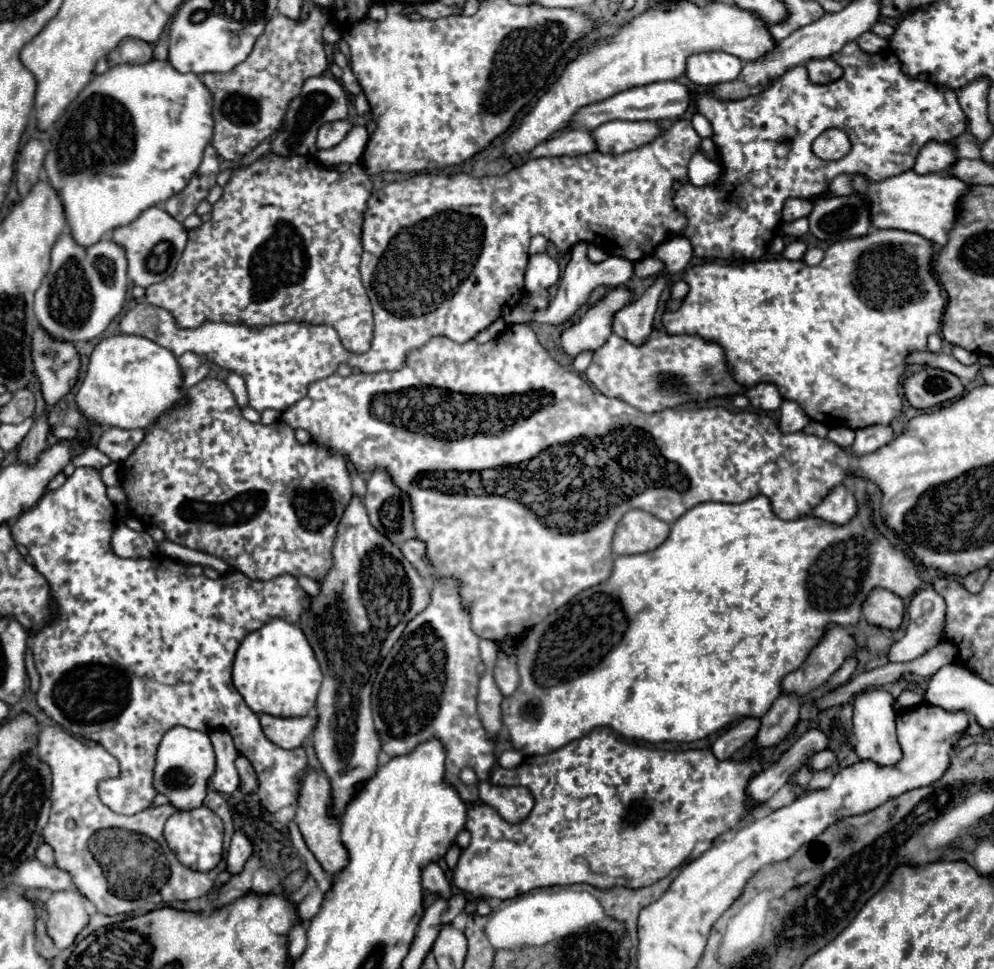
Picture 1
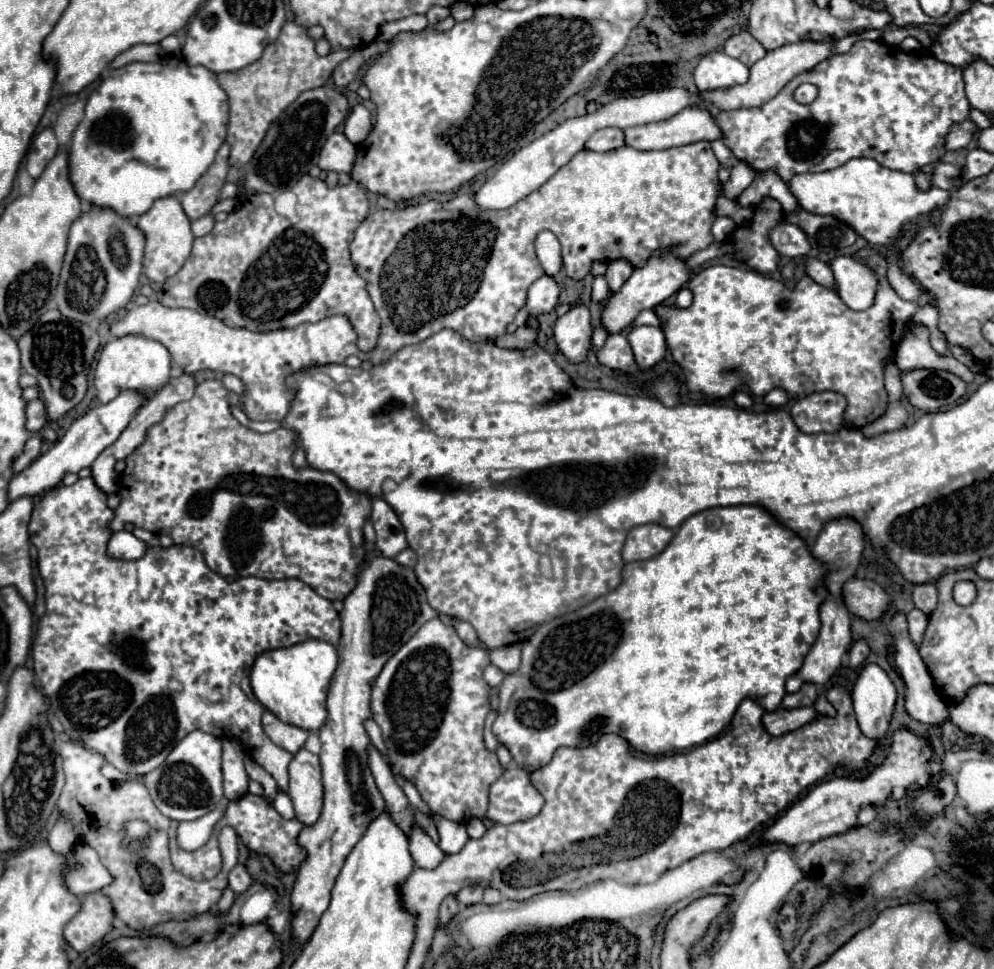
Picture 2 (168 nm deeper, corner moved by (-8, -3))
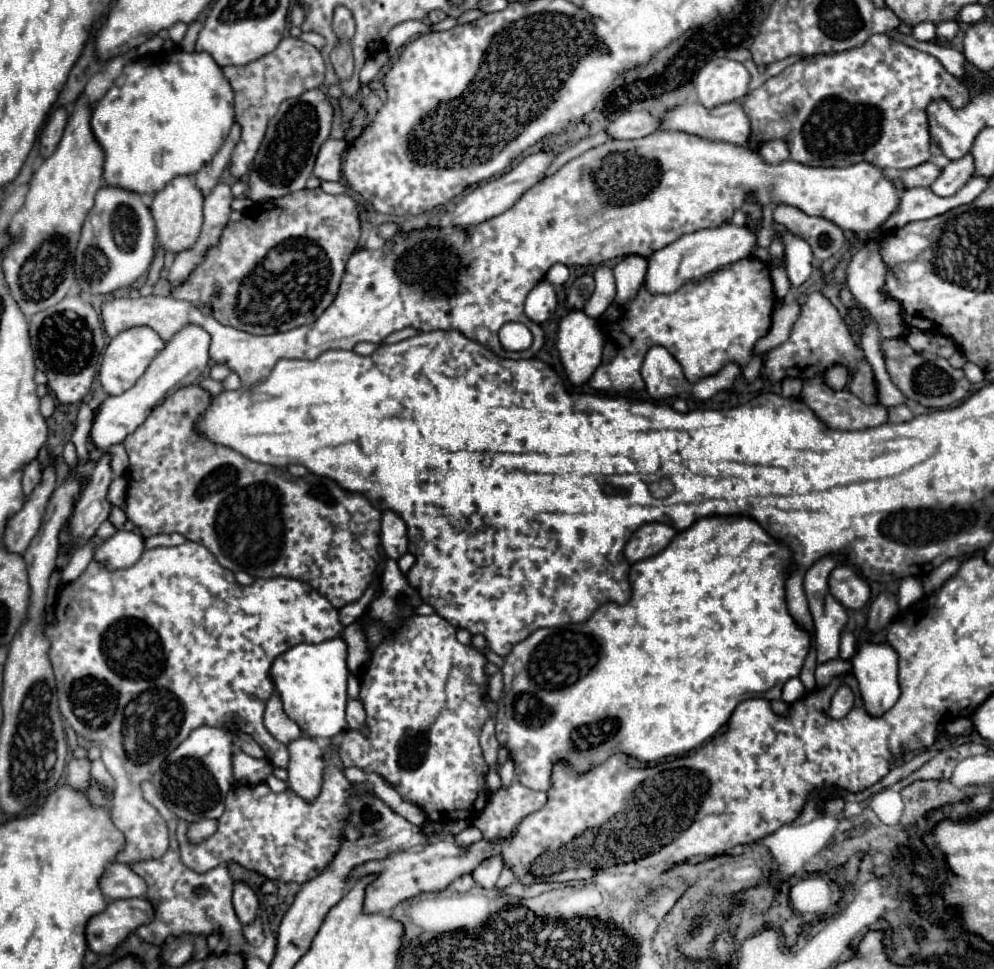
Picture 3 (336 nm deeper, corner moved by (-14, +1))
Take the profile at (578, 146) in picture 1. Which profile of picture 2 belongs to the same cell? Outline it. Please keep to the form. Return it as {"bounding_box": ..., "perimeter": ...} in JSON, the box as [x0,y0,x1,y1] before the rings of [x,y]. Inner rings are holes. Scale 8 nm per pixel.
{"bounding_box":[586,128,624,152],"perimeter":[[[602,128],[596,130],[592,134],[592,138],[588,138],[586,148],[594,150],[594,152],[608,152],[614,148],[624,146],[624,132],[620,128]]]}

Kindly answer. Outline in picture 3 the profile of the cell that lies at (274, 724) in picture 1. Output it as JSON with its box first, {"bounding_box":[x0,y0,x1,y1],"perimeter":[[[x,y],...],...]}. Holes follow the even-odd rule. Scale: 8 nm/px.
{"bounding_box":[264,694,302,744],"perimeter":[[[272,694],[270,700],[266,702],[264,726],[268,728],[268,732],[270,732],[276,740],[280,740],[280,742],[284,742],[284,744],[288,744],[288,742],[292,742],[292,740],[296,740],[296,738],[302,736],[300,726],[298,726],[296,722],[292,722],[292,720],[286,716],[286,712],[282,710],[282,702],[280,702],[280,696],[278,696],[278,694]]]}

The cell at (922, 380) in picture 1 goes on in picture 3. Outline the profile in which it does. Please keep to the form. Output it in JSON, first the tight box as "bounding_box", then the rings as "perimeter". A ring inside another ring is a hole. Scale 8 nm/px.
{"bounding_box":[880,338,970,410],"perimeter":[[[880,338],[880,352],[884,356],[888,376],[898,386],[898,390],[906,398],[910,398],[926,408],[942,410],[942,408],[956,406],[966,398],[966,394],[970,390],[970,382],[962,370],[952,368],[948,364],[948,360],[944,360],[940,356],[912,350],[904,338]]]}

